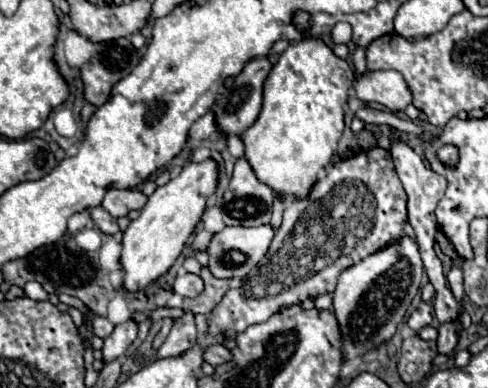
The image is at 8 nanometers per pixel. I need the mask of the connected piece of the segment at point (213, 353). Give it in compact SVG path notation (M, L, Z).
M206 345L202 357L210 365L220 365L220 361L228 361L228 349L224 345Z

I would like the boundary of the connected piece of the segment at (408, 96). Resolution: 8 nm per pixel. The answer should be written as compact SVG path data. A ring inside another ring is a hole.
M368 71L356 81L354 91L358 99L380 103L394 113L404 111L412 103L412 91L396 71Z

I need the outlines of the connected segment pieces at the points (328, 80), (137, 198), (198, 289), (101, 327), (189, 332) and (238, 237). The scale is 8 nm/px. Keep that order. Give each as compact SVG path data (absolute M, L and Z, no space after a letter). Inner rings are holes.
M296 11L292 17L292 25L304 33L304 37L296 43L290 43L288 49L280 55L276 65L272 67L270 75L264 81L264 103L258 119L250 129L244 131L242 141L246 145L246 159L256 171L256 177L272 187L280 195L294 195L306 197L310 187L316 181L316 173L328 165L336 151L336 143L344 129L344 105L348 101L348 91L354 85L354 73L350 65L336 57L332 49L318 37L308 35L310 31L310 13Z
M108 189L106 197L102 201L102 207L112 217L128 215L132 209L142 209L146 203L146 195L138 189Z
M180 271L176 281L174 281L174 293L182 295L182 297L196 297L198 293L202 293L204 289L204 283L198 275L192 275L192 273L184 273Z
M94 317L92 327L94 327L94 335L98 335L102 339L106 339L114 331L114 325L106 317Z
M186 311L182 317L178 317L174 321L174 327L170 331L170 335L166 337L166 341L162 343L162 347L156 353L156 359L170 359L170 357L182 357L184 353L188 353L194 345L198 337L196 331L196 321L194 321L194 313Z
M260 225L260 227L224 227L220 233L216 233L210 241L210 271L214 277L220 279L234 279L234 277L246 277L258 261L266 255L270 241L274 237L272 225Z

